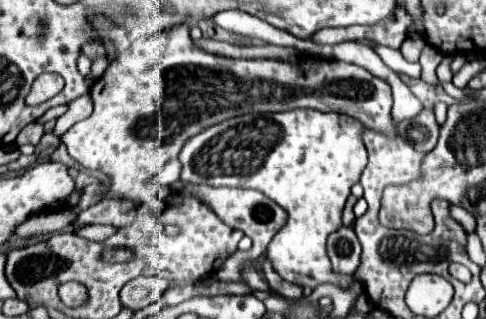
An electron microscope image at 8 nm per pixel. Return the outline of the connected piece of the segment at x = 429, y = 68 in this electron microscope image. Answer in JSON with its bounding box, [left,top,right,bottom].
[420,44,444,84]

